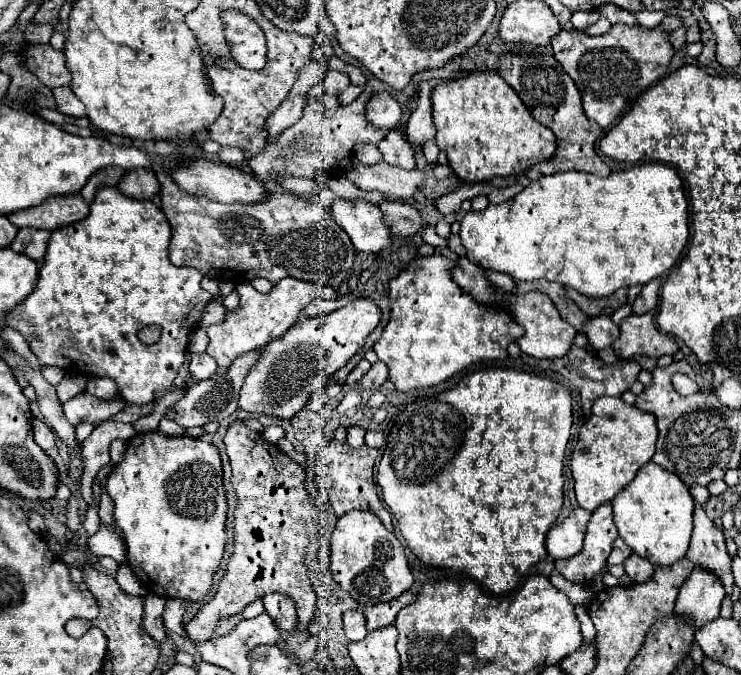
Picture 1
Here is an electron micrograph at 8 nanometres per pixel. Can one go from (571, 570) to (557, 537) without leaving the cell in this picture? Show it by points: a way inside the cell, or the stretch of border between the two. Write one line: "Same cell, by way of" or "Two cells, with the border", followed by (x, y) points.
Two cells, with the border (554, 560), (568, 559), (574, 557), (575, 555), (578, 555), (579, 551), (582, 551), (587, 523), (589, 523), (589, 519), (591, 519), (592, 512)

